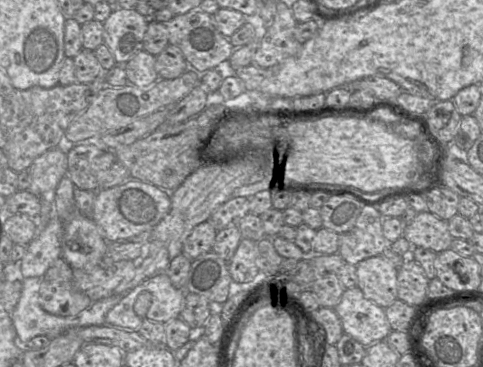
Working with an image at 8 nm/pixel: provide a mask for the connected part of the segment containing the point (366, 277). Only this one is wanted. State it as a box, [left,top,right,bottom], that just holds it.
[356,256,397,308]

